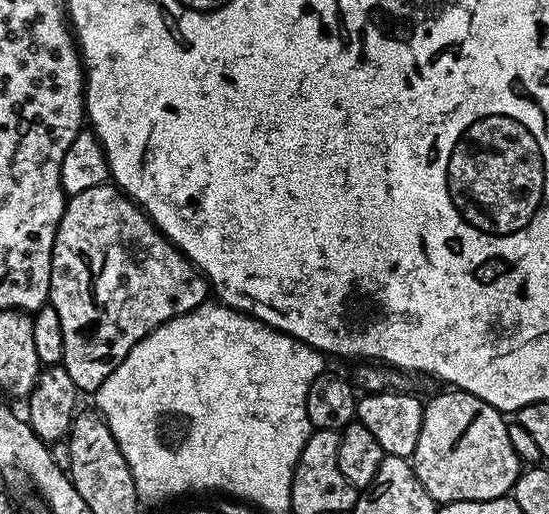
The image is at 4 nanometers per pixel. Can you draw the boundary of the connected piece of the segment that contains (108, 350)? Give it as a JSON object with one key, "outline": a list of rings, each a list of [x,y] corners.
{"outline":[[[114,184],[89,187],[89,191],[72,193],[66,198],[53,243],[49,304],[57,311],[57,319],[61,319],[61,335],[65,339],[61,364],[69,371],[69,379],[73,379],[80,394],[94,394],[141,338],[169,319],[193,311],[208,297],[207,278],[164,237],[146,212]]]}

